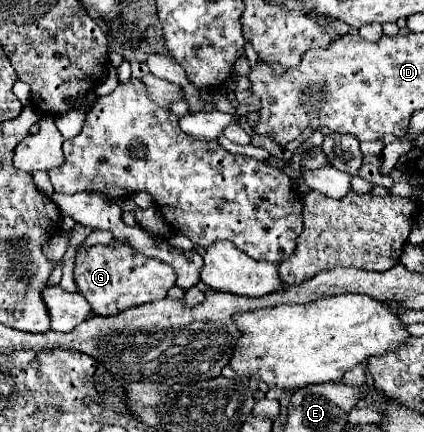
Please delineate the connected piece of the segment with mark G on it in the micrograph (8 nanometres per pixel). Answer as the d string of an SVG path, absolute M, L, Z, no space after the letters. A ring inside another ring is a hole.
M112 243L110 245L92 245L82 247L76 253L74 265L74 283L78 291L86 297L92 307L92 313L98 315L118 315L124 309L144 305L150 301L158 301L166 297L166 291L174 285L176 273L170 265L146 259L144 255L134 253L128 243Z

